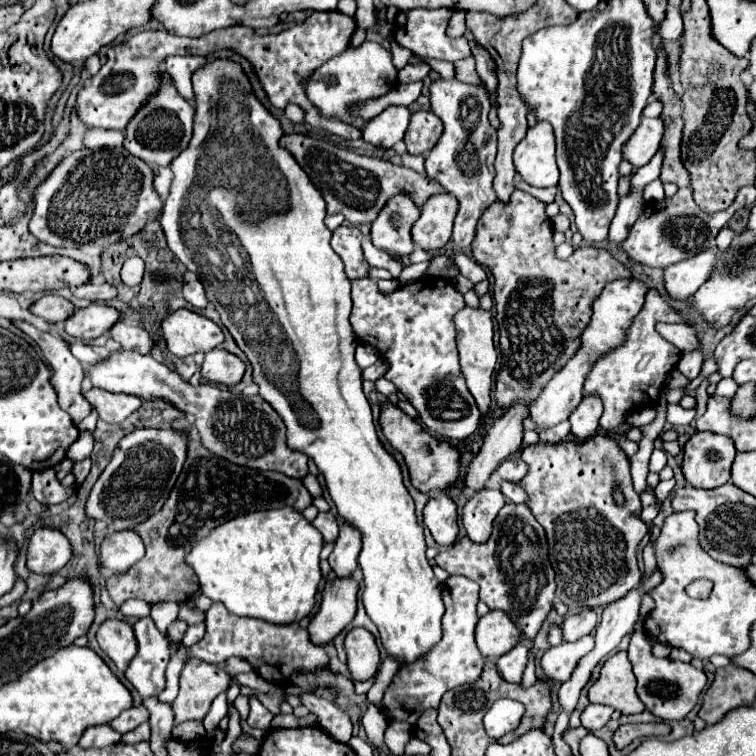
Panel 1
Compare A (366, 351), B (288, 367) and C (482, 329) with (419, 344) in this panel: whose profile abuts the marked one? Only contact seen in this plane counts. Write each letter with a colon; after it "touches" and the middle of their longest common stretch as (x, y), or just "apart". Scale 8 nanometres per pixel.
A: touches (372, 345)
B: touches (350, 314)
C: touches (459, 364)

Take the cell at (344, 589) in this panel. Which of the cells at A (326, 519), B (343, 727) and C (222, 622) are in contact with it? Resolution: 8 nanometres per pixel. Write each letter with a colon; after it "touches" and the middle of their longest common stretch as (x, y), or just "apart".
A: apart
B: apart
C: touches (311, 639)

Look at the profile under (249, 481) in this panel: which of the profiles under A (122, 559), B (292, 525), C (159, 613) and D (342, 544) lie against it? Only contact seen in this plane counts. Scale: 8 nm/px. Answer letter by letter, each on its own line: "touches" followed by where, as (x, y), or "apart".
A: touches (139, 559)
B: touches (221, 524)
C: touches (166, 601)
D: apart

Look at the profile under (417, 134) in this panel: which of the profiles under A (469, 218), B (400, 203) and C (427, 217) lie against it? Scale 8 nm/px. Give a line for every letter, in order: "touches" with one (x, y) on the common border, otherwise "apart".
A: touches (442, 129)
B: apart
C: apart

